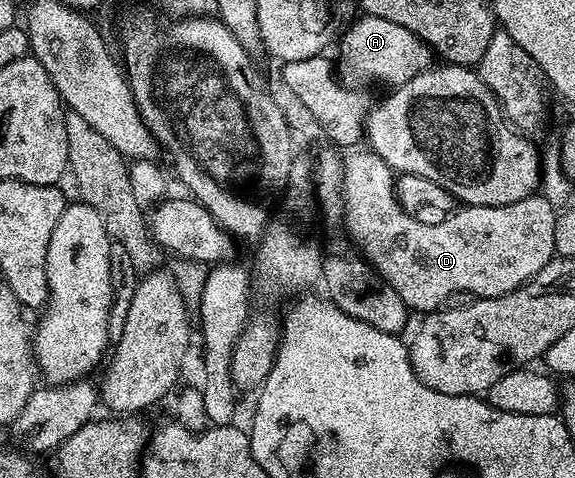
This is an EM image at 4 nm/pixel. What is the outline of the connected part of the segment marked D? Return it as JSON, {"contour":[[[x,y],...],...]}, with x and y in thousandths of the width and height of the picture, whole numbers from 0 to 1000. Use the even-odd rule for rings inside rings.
{"contour":[[[610,314],[597,326],[597,464],[595,475],[600,479],[602,492],[612,510],[617,513],[626,536],[633,544],[643,548],[652,571],[670,590],[677,590],[677,598],[683,598],[683,607],[690,607],[690,615],[697,615],[697,623],[708,636],[710,646],[729,651],[729,657],[755,653],[776,638],[777,628],[790,611],[814,611],[810,617],[819,623],[857,623],[871,615],[885,615],[892,607],[899,607],[920,582],[927,582],[927,573],[934,573],[934,565],[941,565],[967,533],[965,523],[965,462],[969,458],[969,437],[955,431],[955,423],[941,406],[925,406],[906,414],[899,423],[885,423],[878,431],[830,431],[816,427],[810,431],[793,433],[791,441],[779,444],[767,460],[757,460],[751,469],[746,464],[732,464],[725,456],[711,456],[711,448],[704,448],[704,439],[690,423],[687,412],[687,372],[689,362],[682,351],[656,324],[654,318],[643,314],[630,314],[631,318],[617,318],[624,314]]]}

